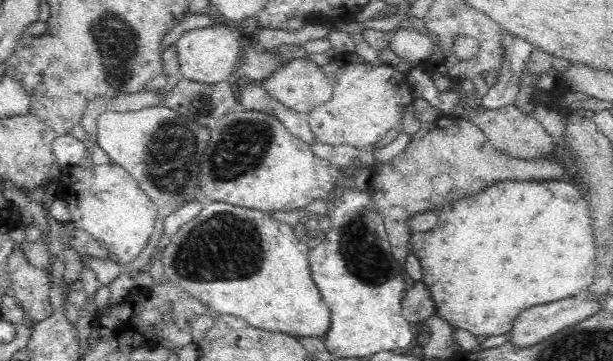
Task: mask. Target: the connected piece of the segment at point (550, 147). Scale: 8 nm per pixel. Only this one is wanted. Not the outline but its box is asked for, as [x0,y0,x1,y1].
[468,104,557,159]

